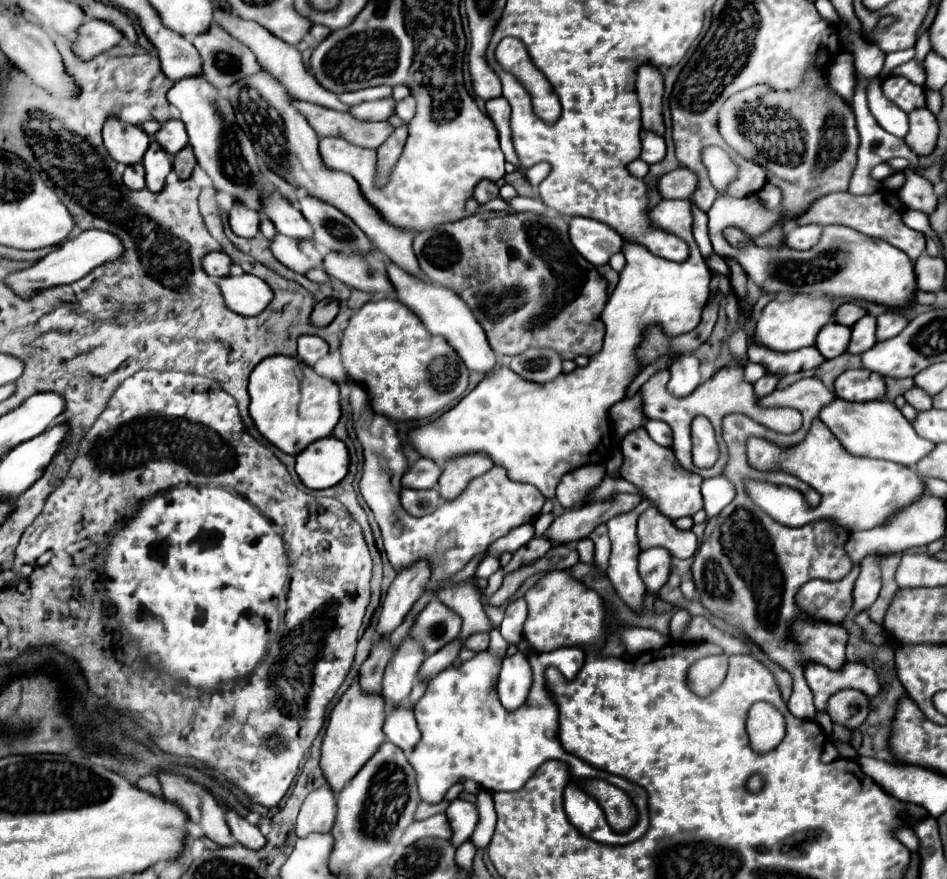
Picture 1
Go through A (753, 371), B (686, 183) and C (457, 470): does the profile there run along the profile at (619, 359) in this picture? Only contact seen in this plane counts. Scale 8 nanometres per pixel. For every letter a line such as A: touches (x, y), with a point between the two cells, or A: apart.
A: apart
B: touches (677, 198)
C: touches (471, 453)

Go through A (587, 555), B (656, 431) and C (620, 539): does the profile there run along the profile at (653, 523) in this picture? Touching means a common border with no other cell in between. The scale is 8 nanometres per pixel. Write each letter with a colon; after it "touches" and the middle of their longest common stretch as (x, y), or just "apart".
A: apart
B: apart
C: touches (636, 528)

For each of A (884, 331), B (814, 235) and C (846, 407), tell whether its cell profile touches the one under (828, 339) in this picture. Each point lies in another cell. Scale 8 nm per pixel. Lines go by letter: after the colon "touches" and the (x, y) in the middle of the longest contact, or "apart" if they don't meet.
A: apart
B: apart
C: apart

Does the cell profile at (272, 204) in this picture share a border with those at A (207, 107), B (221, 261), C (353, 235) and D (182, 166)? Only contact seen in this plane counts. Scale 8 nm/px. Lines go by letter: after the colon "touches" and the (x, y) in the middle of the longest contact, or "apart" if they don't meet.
A: touches (264, 195)
B: apart
C: touches (305, 219)
D: apart

